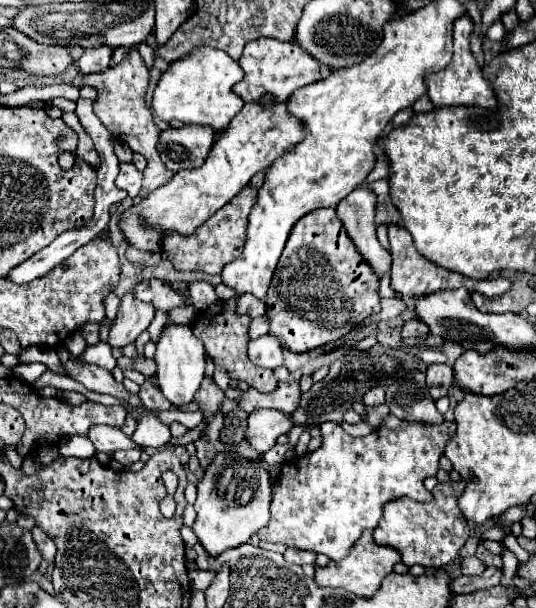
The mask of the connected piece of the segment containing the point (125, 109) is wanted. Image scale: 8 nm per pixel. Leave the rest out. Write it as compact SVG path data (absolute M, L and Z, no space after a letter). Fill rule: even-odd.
M131 47L129 55L115 67L105 69L103 73L93 73L91 77L83 77L81 73L73 79L75 87L85 87L91 85L97 89L97 99L93 101L93 111L99 117L99 121L103 123L103 127L117 139L127 143L133 151L141 153L147 159L147 169L143 171L143 185L139 191L139 197L145 199L151 191L155 191L157 187L165 185L167 181L173 179L173 171L169 171L163 161L159 159L157 153L157 139L159 139L159 129L153 123L153 115L151 111L145 107L145 91L149 85L149 69L145 67L137 47Z

